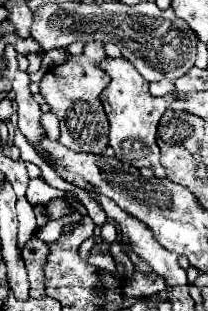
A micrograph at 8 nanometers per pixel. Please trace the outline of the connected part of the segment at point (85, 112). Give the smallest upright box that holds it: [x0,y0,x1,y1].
[39,41,109,155]

